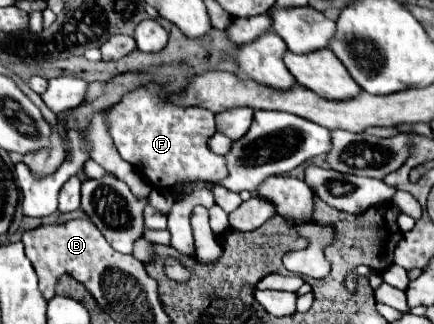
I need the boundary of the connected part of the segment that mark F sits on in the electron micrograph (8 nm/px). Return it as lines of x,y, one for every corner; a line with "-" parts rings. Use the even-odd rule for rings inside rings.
156,83
128,93
108,111
108,123
120,157
134,165
154,189
228,177
226,159
208,149
208,139
216,133
214,113
200,107
176,107

